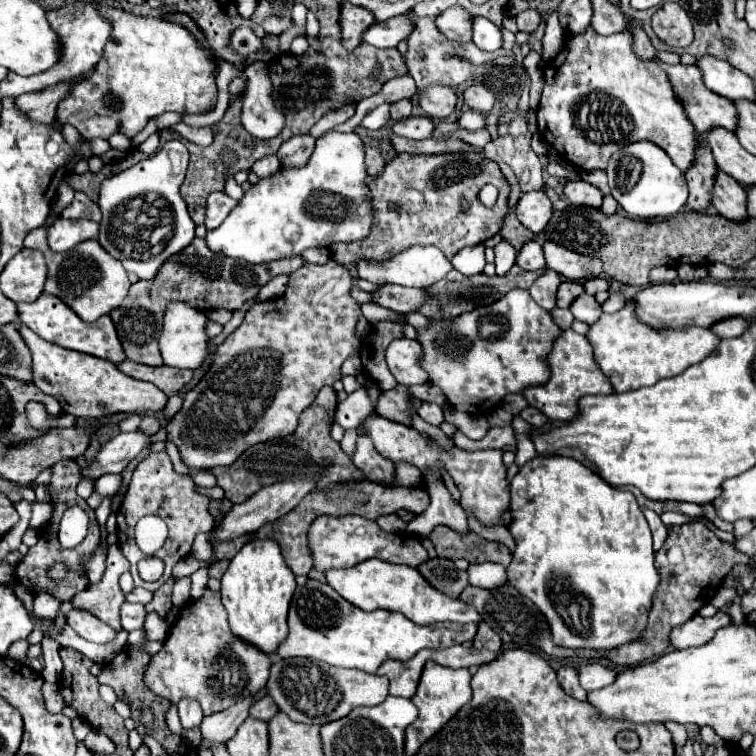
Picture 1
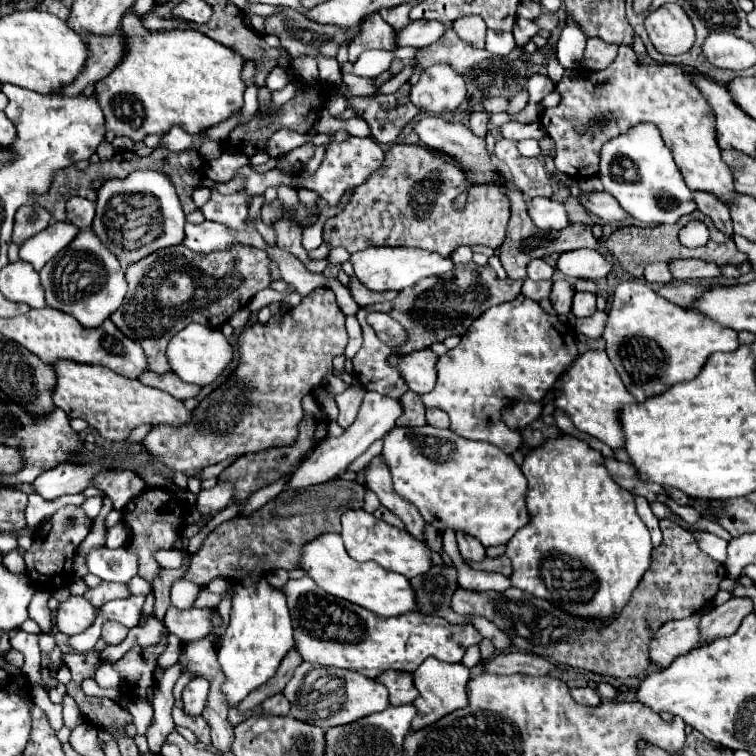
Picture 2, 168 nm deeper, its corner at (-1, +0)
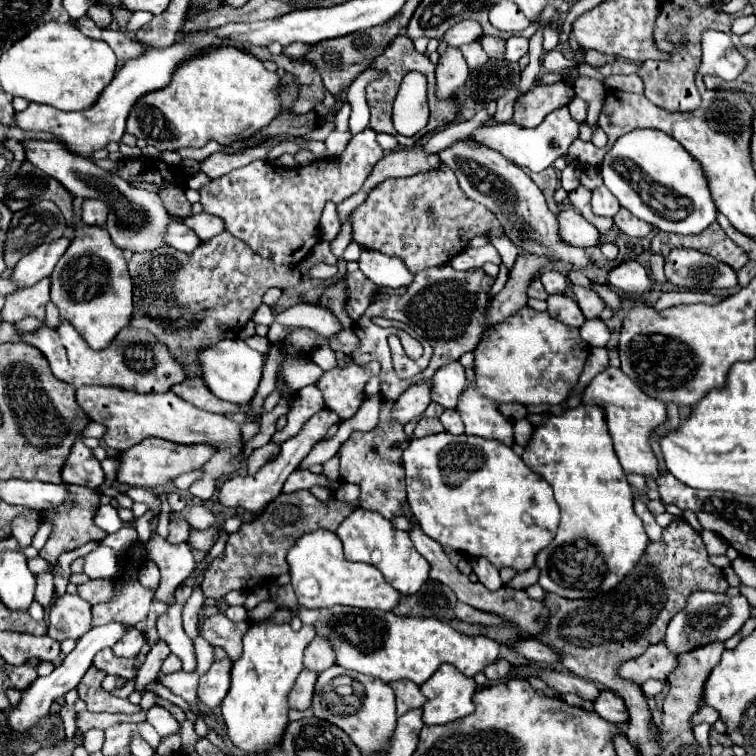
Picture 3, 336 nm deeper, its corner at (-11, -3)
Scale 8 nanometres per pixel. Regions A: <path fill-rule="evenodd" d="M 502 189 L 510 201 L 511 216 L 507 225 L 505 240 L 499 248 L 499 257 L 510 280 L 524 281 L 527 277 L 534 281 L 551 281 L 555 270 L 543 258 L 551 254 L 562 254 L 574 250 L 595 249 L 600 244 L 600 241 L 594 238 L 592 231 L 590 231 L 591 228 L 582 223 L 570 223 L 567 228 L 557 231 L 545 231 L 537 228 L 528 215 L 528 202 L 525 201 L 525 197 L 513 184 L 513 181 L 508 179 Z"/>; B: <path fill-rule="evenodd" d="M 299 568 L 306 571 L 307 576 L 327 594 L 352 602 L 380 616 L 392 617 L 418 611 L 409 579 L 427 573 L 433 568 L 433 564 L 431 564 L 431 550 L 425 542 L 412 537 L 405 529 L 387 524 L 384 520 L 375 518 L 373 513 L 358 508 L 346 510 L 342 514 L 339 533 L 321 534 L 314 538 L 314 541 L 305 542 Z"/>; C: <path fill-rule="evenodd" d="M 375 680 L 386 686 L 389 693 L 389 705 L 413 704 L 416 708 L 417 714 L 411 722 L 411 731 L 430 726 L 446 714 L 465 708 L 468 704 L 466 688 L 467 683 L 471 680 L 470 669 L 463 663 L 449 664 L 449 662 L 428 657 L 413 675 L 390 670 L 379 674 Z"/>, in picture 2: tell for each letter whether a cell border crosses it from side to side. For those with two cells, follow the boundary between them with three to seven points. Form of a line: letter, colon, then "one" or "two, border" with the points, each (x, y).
A: two, border (542, 259), (535, 258), (527, 264), (527, 276)
B: two, border (339, 533), (345, 550), (356, 560), (374, 561), (388, 571), (401, 573), (408, 579)
C: two, border (413, 675), (413, 686), (418, 692), (413, 703)

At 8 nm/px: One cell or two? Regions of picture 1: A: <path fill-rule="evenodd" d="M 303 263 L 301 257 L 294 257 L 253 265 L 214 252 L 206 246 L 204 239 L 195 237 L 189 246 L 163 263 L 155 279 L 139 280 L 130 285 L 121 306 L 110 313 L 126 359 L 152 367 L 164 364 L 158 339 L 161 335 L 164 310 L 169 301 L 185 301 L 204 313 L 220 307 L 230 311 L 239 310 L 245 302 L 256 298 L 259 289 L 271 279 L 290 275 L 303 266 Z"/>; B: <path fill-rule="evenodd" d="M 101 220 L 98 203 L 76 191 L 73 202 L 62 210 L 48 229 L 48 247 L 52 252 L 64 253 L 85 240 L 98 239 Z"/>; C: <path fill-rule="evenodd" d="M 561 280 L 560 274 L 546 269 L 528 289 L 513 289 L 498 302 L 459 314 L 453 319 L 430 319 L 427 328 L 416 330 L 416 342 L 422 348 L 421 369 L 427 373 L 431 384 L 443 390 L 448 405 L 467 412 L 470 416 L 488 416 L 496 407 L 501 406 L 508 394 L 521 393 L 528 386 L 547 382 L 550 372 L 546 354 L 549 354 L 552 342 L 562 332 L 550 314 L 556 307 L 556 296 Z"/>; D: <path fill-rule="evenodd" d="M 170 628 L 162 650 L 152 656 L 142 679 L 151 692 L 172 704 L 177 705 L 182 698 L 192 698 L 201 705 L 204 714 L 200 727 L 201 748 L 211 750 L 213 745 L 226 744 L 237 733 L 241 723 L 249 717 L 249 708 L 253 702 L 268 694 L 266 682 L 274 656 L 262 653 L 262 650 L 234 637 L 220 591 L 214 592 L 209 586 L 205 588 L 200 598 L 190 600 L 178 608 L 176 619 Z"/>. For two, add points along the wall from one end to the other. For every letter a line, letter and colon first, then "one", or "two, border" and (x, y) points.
A: one
B: two, border (60, 217), (70, 219), (88, 218), (99, 223)
C: two, border (528, 288), (531, 297), (541, 307), (549, 311)
D: two, border (265, 687), (256, 694), (241, 698), (221, 711), (204, 716)

